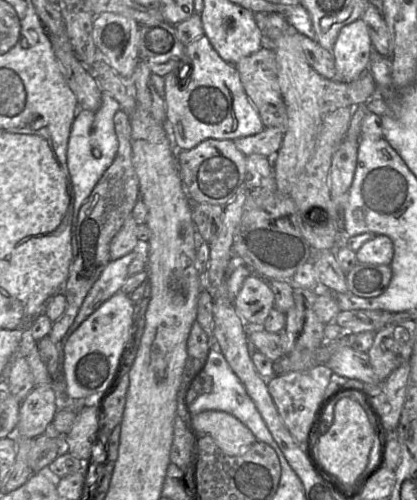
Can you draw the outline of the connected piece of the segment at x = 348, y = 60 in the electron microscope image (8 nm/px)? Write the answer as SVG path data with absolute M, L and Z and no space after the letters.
M362 18L342 27L332 49L340 80L352 82L368 70L372 50L368 27Z

